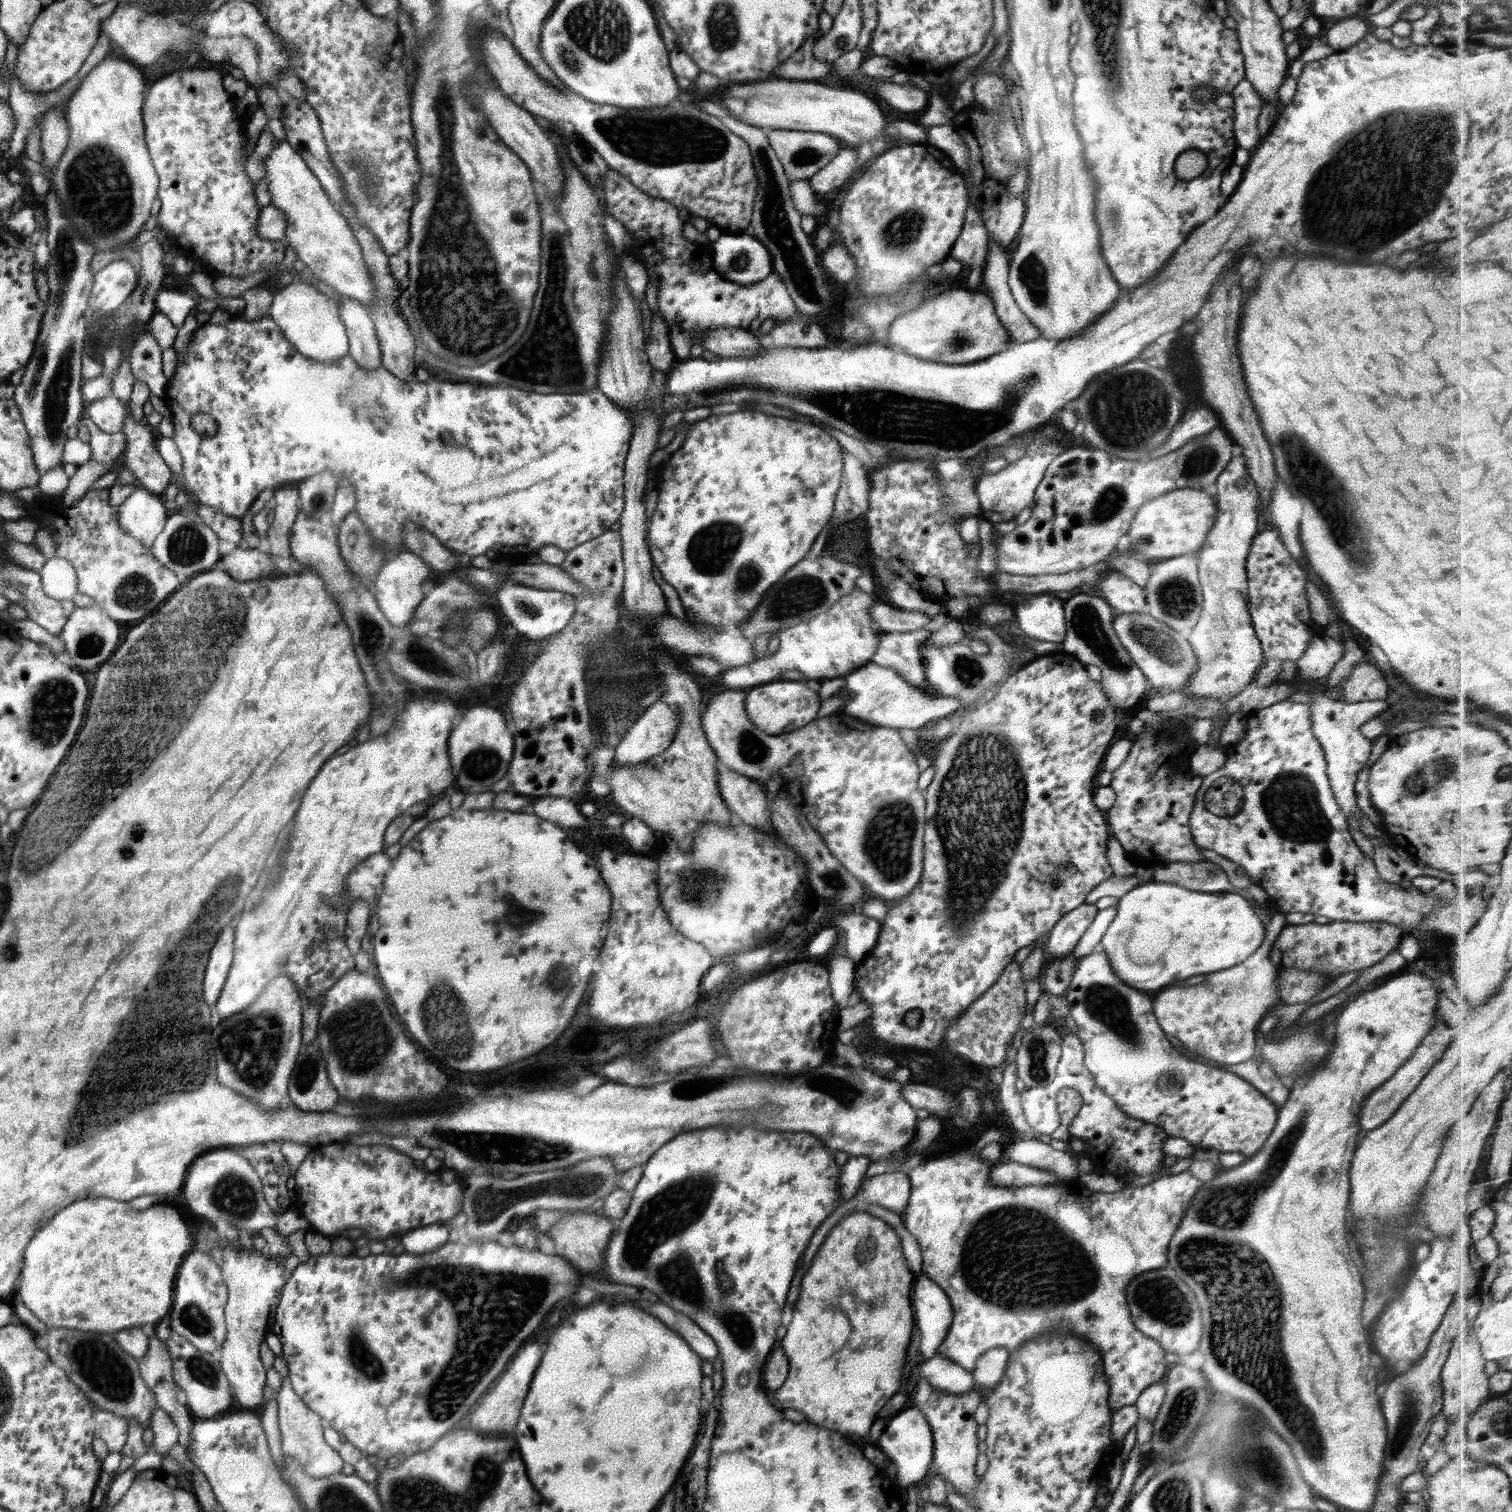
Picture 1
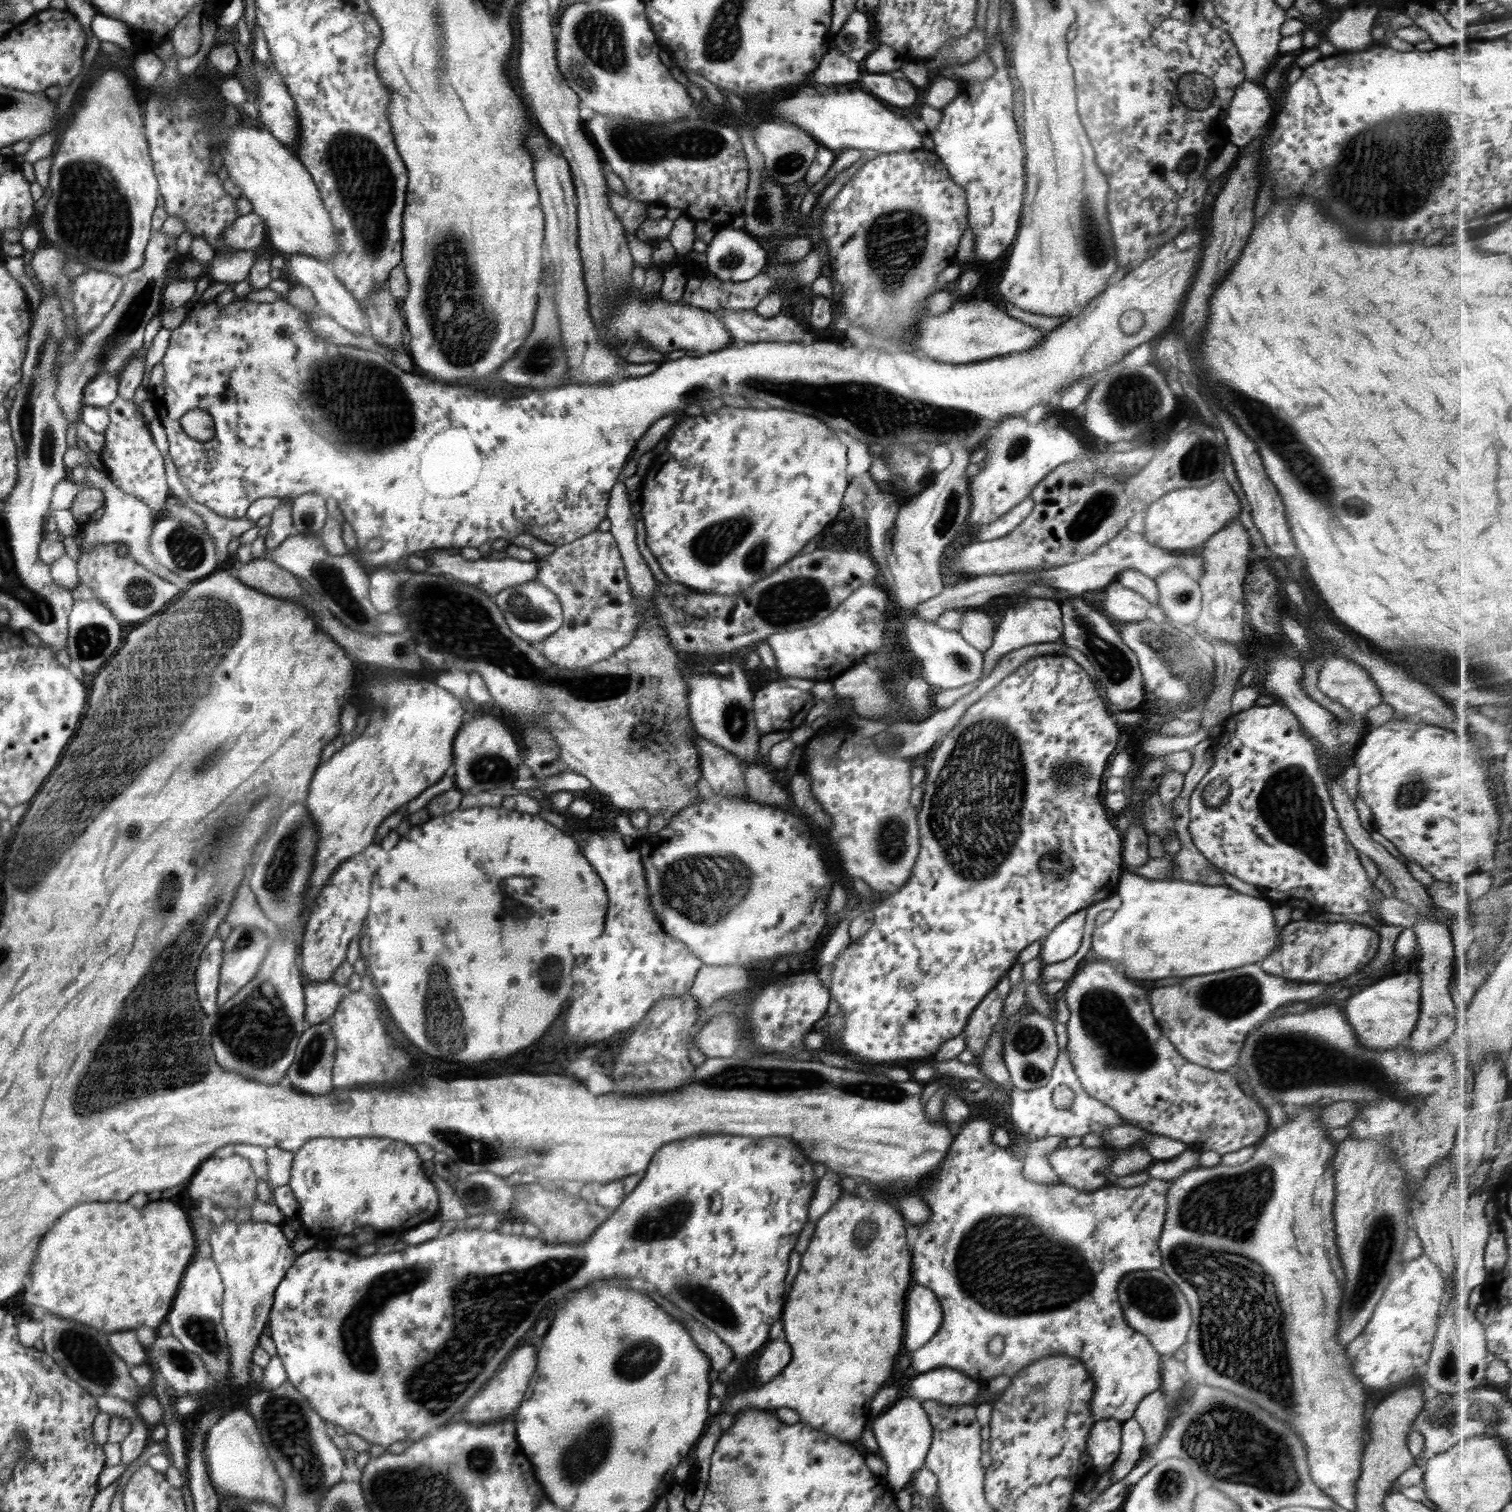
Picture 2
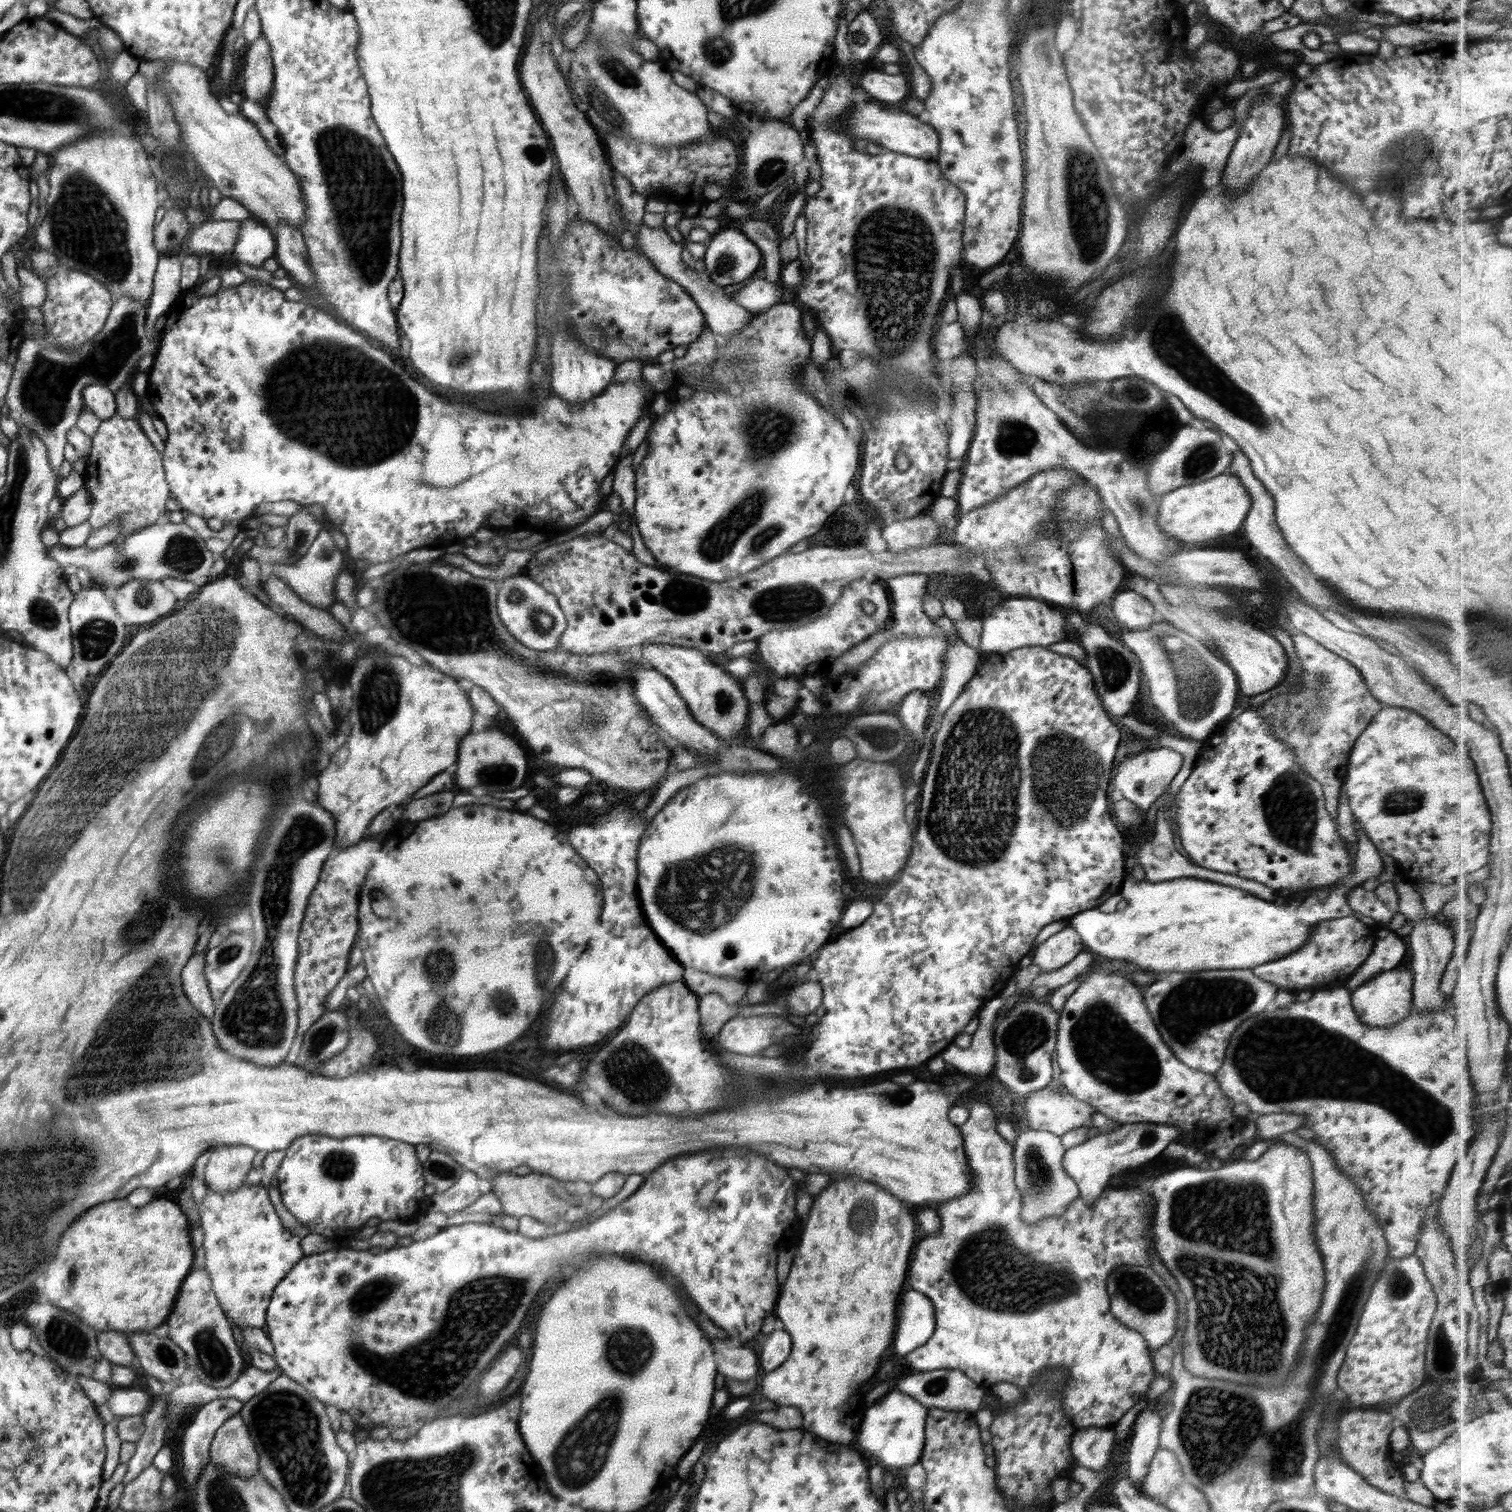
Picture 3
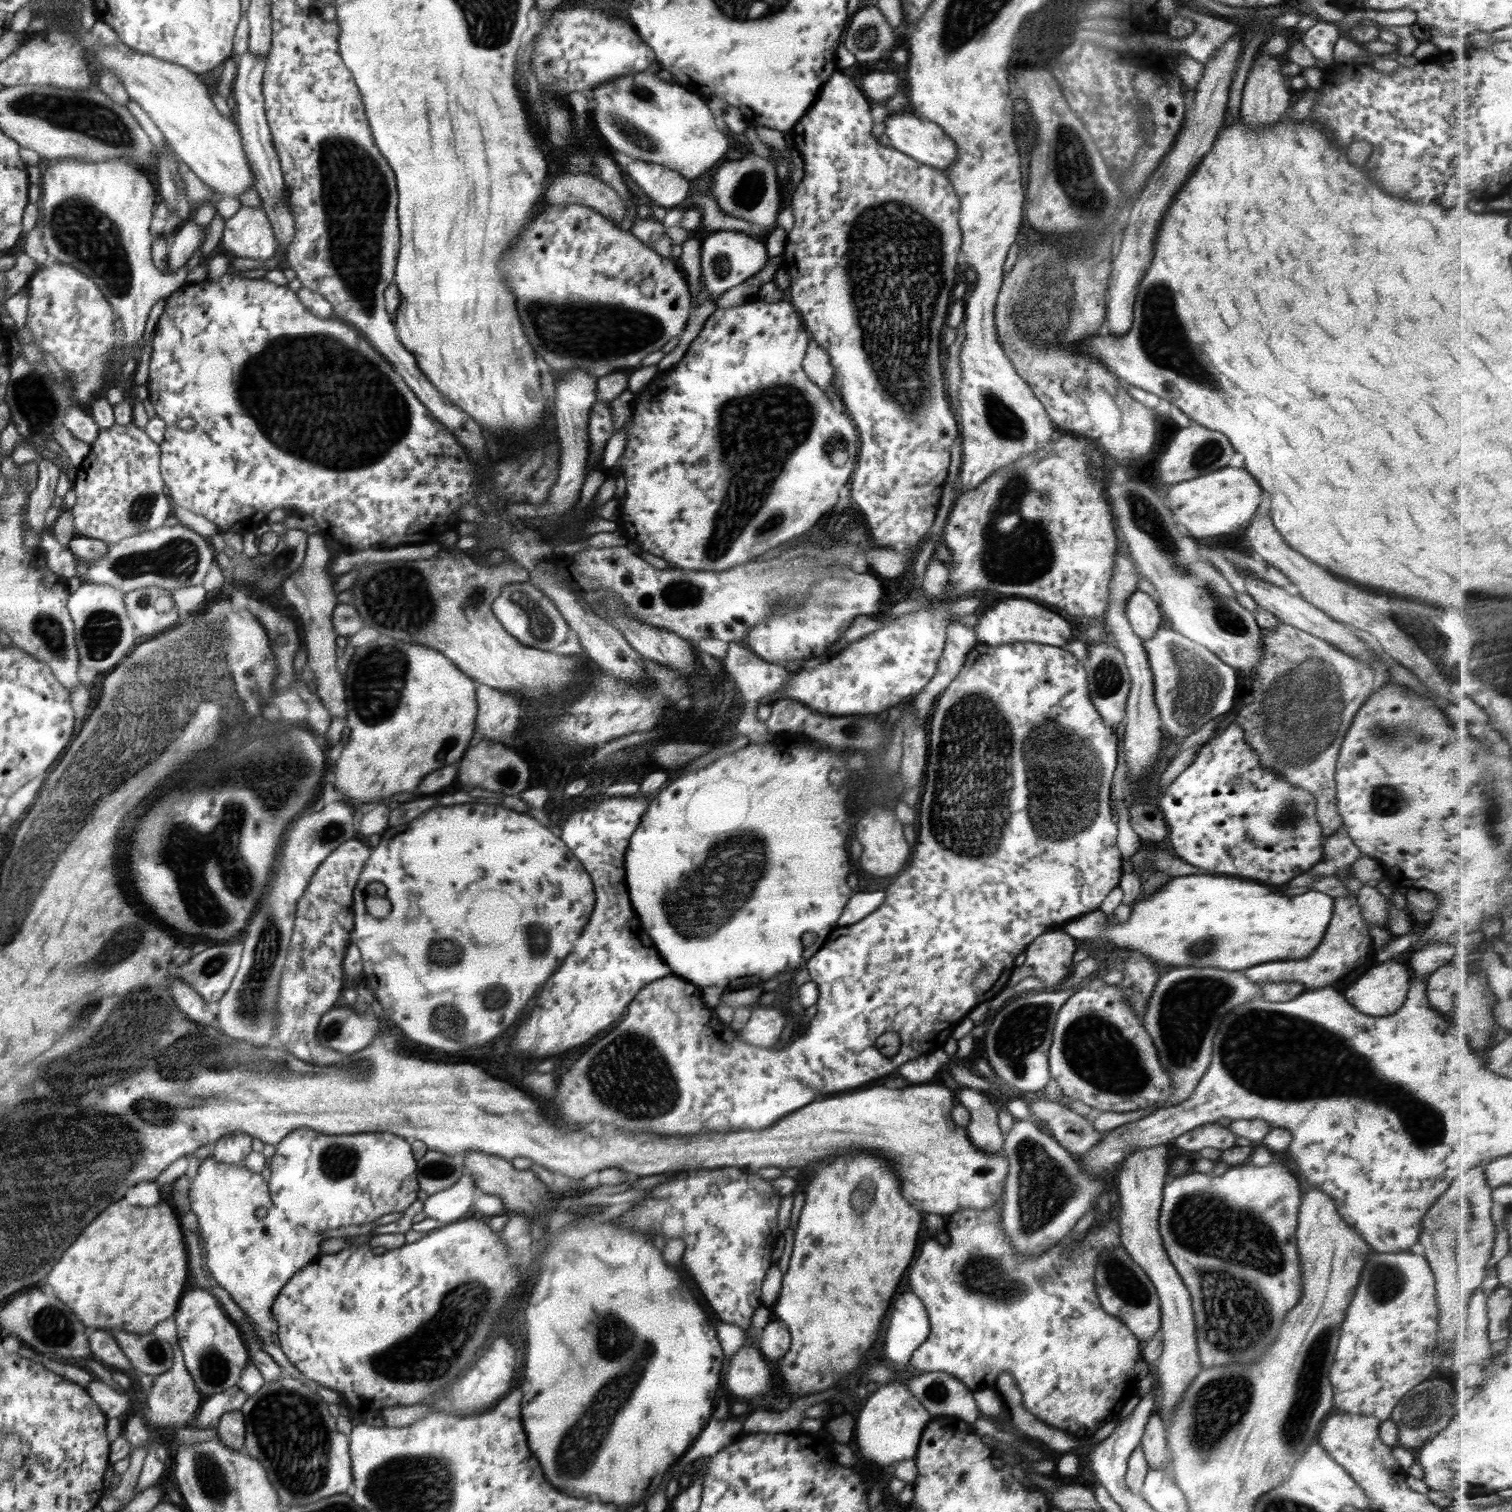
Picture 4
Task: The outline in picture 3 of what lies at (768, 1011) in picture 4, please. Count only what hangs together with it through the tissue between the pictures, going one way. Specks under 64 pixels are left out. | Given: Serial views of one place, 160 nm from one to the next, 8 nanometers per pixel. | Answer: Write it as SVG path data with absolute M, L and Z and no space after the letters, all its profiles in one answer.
M737 1015L730 1018L720 1029L718 1044L727 1052L746 1056L760 1056L767 1052L768 1048L774 1046L778 1040L782 1040L784 1036L794 1036L794 1034L798 1034L796 1028L790 1022L786 1022L784 1017L780 1018L780 1015L772 1016L772 1018L766 1018L766 1016L744 1016L742 1018L742 1016Z

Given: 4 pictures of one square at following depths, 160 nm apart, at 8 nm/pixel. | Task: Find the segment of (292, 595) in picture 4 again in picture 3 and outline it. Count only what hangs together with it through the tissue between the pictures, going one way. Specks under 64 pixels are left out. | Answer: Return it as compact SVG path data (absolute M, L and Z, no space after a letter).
M321 529L315 542L310 546L310 549L302 556L294 565L270 564L265 567L265 573L268 576L276 576L280 580L284 580L286 586L294 591L302 600L305 600L309 605L329 610L330 606L336 602L336 578L344 566L344 556L342 552L334 544L332 535L329 534L329 529Z

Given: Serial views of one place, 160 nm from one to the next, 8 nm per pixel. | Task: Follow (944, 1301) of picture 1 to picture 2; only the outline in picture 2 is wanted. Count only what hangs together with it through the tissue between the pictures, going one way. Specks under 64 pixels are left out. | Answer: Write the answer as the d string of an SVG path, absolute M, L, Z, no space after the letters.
M914 1284L906 1298L906 1338L908 1350L924 1346L941 1327L942 1307L937 1296L926 1286Z

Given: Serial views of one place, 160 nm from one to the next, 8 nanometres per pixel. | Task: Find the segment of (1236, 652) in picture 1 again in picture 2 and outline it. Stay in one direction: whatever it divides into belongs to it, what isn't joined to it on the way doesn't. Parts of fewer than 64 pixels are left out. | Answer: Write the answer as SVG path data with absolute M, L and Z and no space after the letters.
M1239 519L1232 520L1230 524L1222 527L1222 530L1210 536L1203 545L1200 554L1203 560L1202 578L1200 578L1200 588L1202 588L1202 610L1200 618L1196 620L1196 630L1198 636L1206 640L1222 640L1230 642L1230 645L1246 646L1244 636L1244 598L1245 577L1248 574L1252 558L1252 546L1250 546L1250 536L1246 528L1242 526Z

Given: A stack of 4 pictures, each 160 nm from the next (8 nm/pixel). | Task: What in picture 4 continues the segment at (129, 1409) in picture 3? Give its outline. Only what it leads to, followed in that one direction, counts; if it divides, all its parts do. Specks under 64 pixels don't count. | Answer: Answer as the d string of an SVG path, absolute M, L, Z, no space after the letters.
M100 1379L89 1382L87 1391L107 1419L118 1418L130 1408L130 1397L126 1393L120 1394Z

